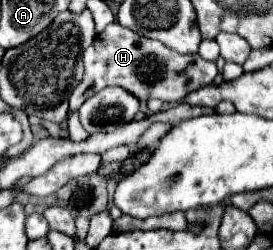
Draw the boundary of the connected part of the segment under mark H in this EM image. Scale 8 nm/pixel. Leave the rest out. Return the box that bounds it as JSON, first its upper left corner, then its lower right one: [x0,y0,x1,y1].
[69,22,217,110]

